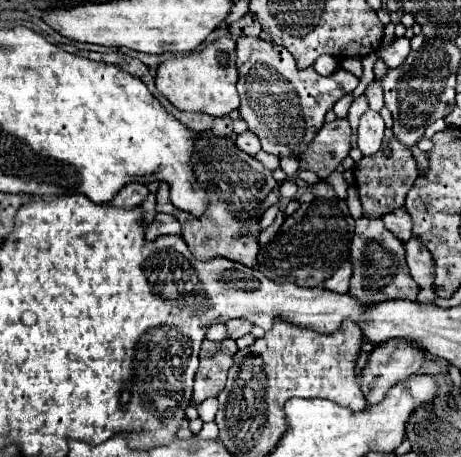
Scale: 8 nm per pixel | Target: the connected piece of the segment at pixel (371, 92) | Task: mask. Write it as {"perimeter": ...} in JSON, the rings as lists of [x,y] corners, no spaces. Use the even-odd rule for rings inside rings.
{"perimeter":[[[371,83],[371,85],[365,89],[365,95],[367,95],[367,99],[369,99],[369,107],[371,107],[371,109],[379,111],[379,109],[383,107],[383,91],[381,91],[379,85],[373,85],[373,83]]]}

